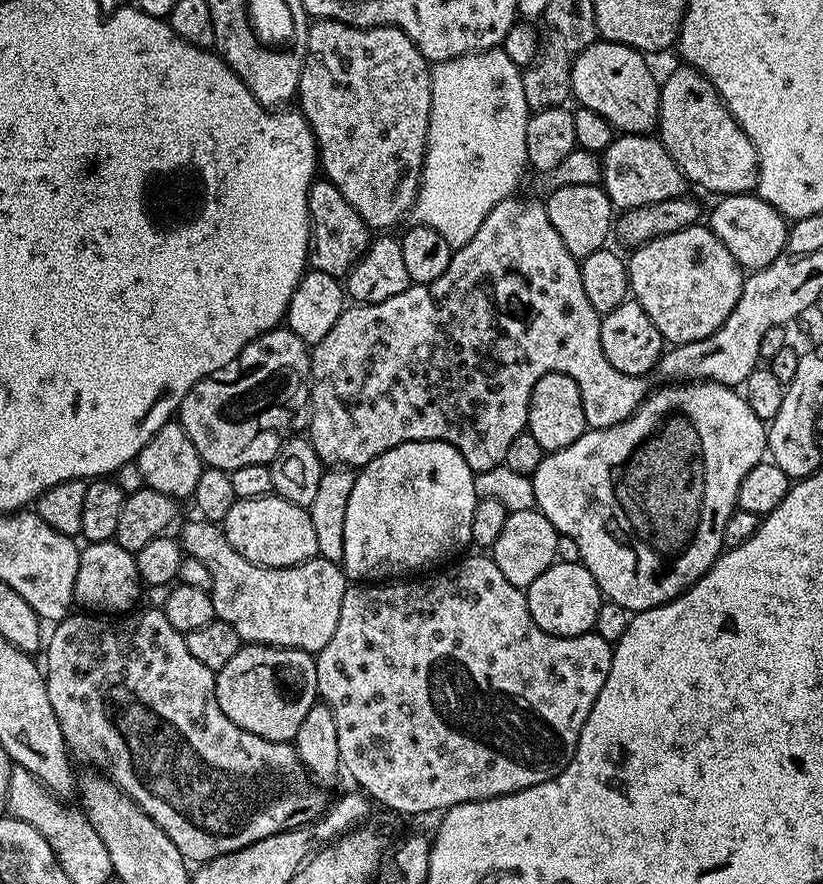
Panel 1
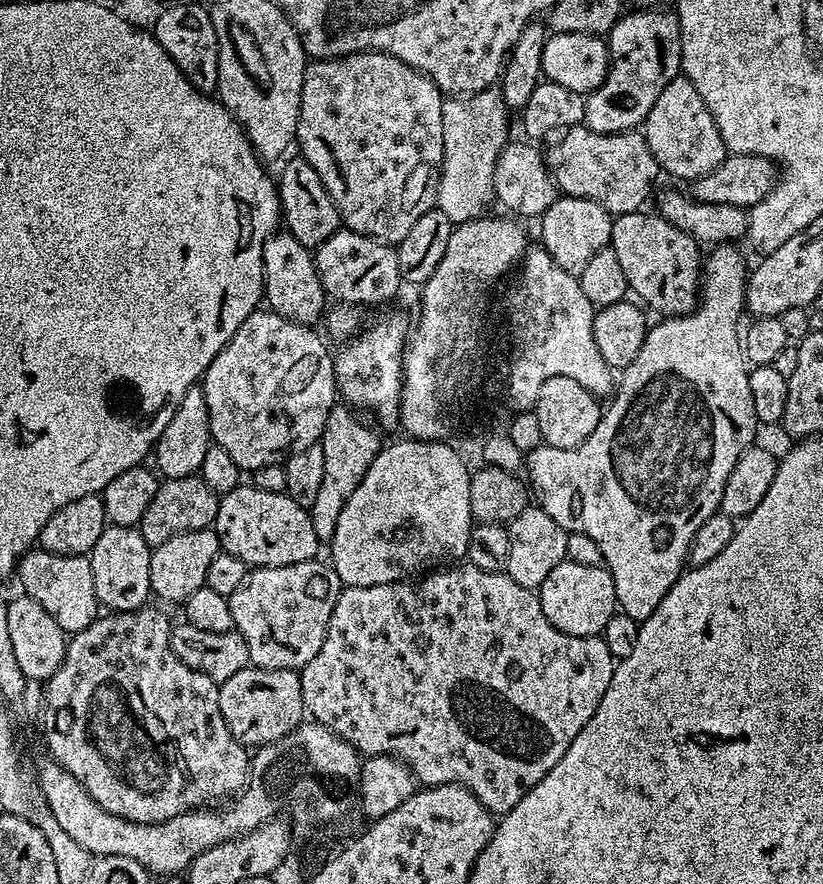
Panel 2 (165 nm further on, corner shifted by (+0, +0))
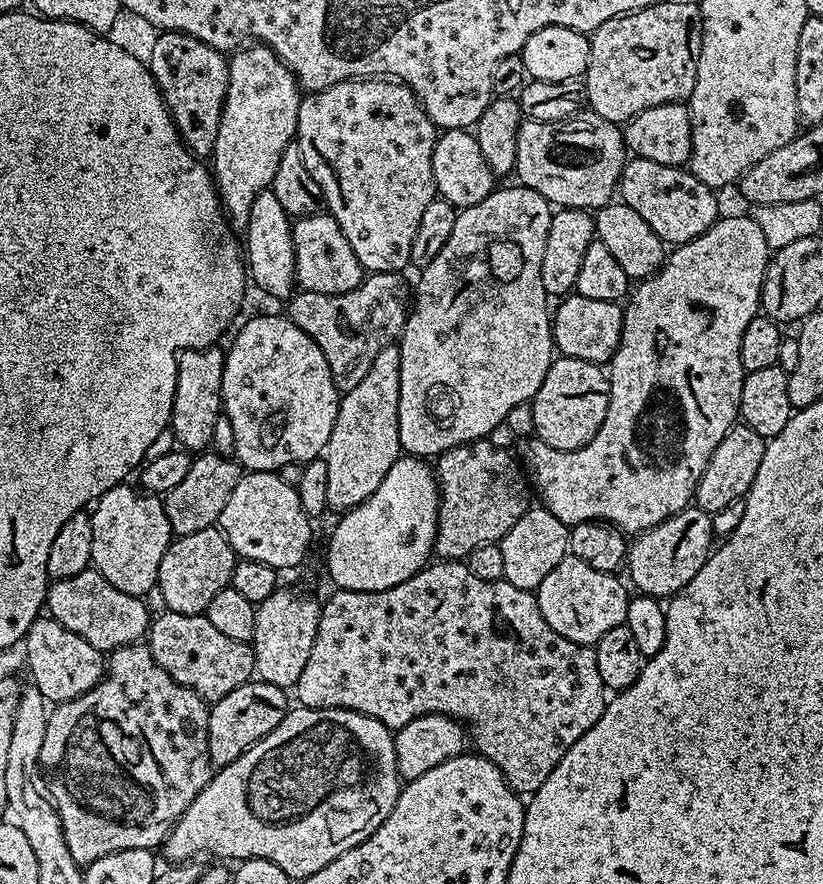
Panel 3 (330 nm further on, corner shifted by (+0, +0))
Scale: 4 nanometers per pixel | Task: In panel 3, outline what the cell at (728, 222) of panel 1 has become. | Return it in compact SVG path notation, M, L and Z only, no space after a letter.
M633 157L625 163L623 174L620 176L618 194L621 201L630 206L658 234L660 240L668 246L685 244L694 238L698 238L706 230L710 230L710 226L715 224L721 215L720 204L716 201L717 193L706 187L690 170L683 167L664 166L662 163L650 162L649 159L640 157Z

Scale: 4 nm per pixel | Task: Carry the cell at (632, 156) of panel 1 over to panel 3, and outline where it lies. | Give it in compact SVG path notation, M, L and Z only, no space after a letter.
M585 110L570 120L525 119L518 130L515 179L520 179L517 181L525 188L538 190L538 194L542 194L542 198L546 198L557 209L595 210L613 203L625 163L626 149L621 125L610 122L591 110Z

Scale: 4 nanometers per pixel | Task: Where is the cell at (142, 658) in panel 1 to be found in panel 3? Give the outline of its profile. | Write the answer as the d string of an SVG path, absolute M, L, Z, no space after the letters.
M137 642L115 648L114 651L107 653L103 680L86 694L68 700L64 704L57 704L49 711L46 738L42 738L40 767L50 785L50 795L60 815L66 846L70 846L70 854L74 854L78 865L93 864L98 858L102 858L106 854L114 854L118 850L126 850L127 848L156 850L163 845L168 838L168 833L176 824L176 820L186 810L186 806L190 806L190 802L194 802L196 795L212 780L214 765L208 753L209 707L209 701L203 700L194 690L174 682L174 678L170 678L170 674L166 674L166 670L162 670L162 666L158 666L158 662L147 643Z

